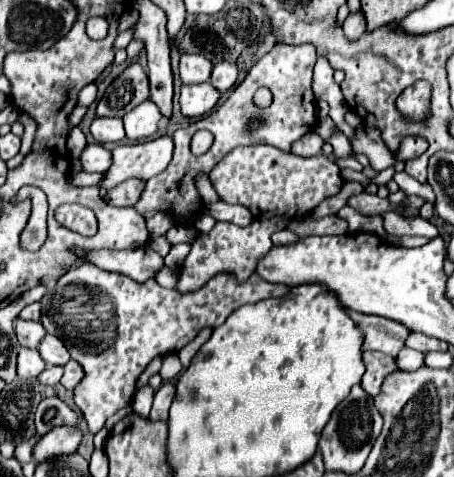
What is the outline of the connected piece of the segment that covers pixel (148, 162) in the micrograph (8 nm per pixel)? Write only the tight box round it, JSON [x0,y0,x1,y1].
[101,136,173,190]

